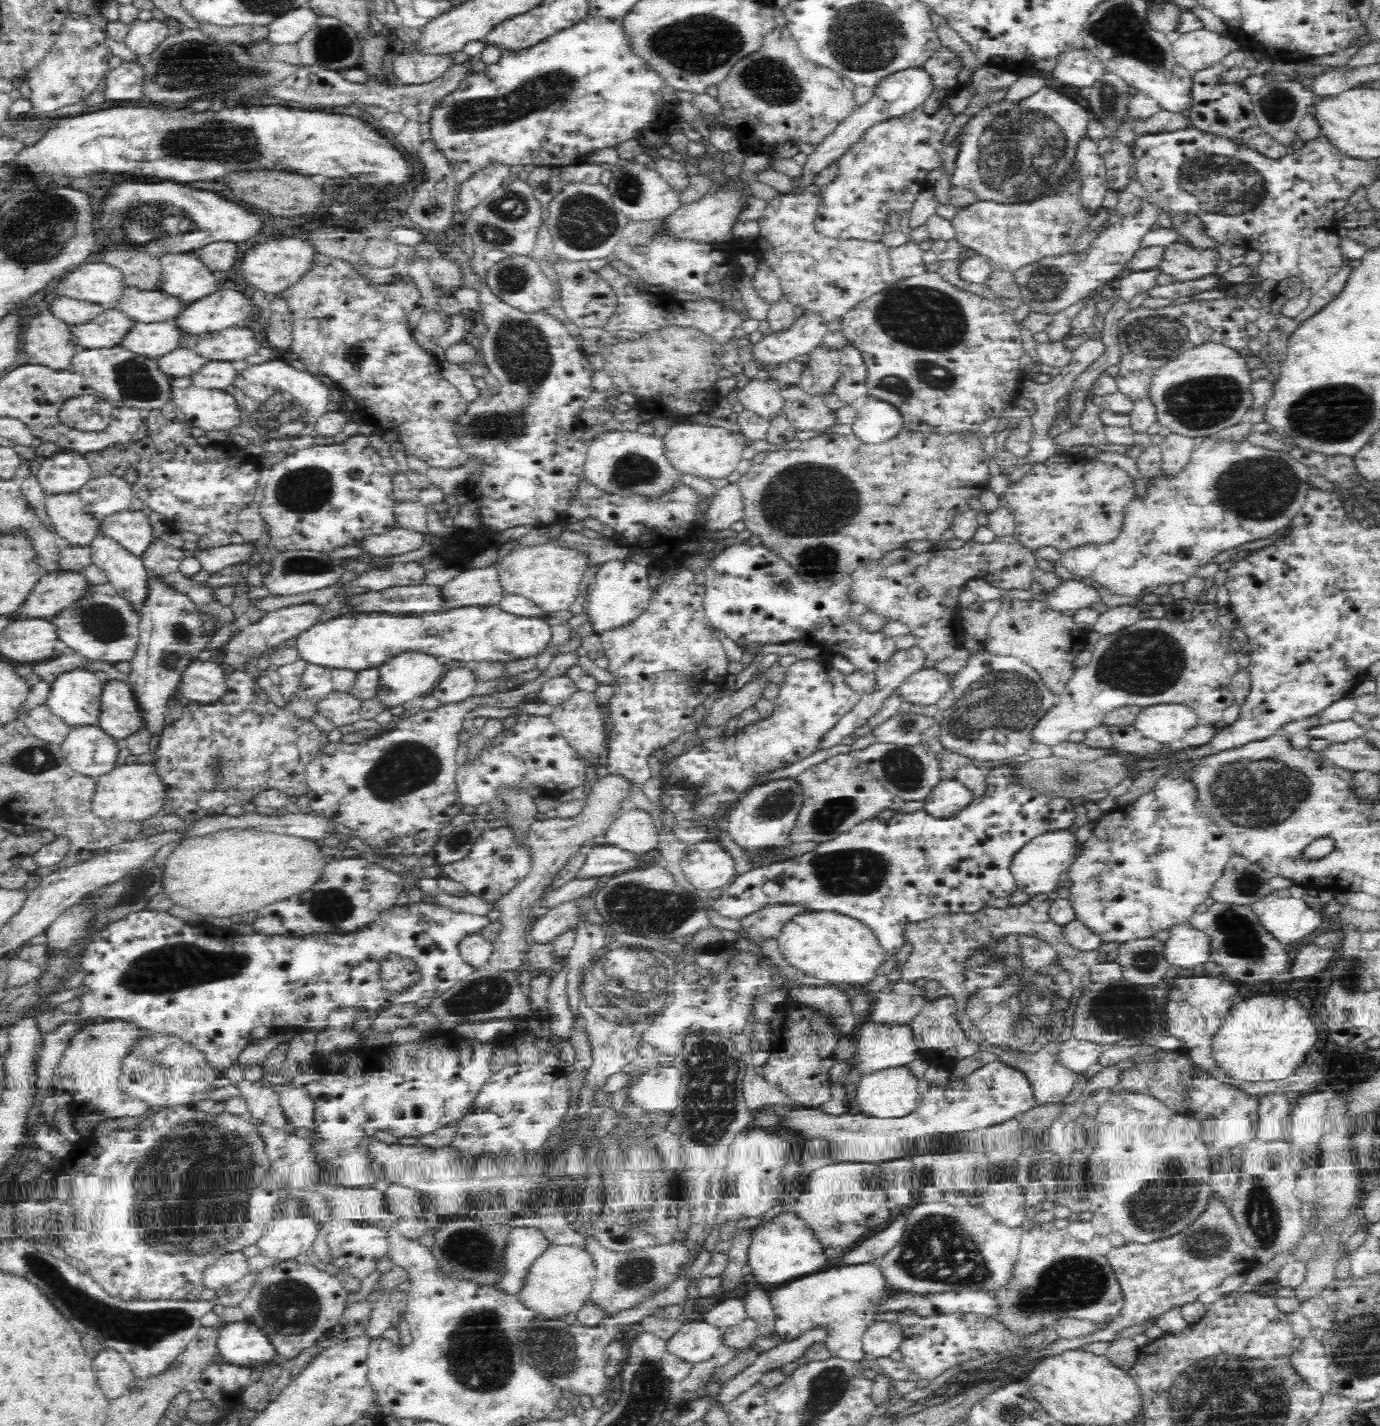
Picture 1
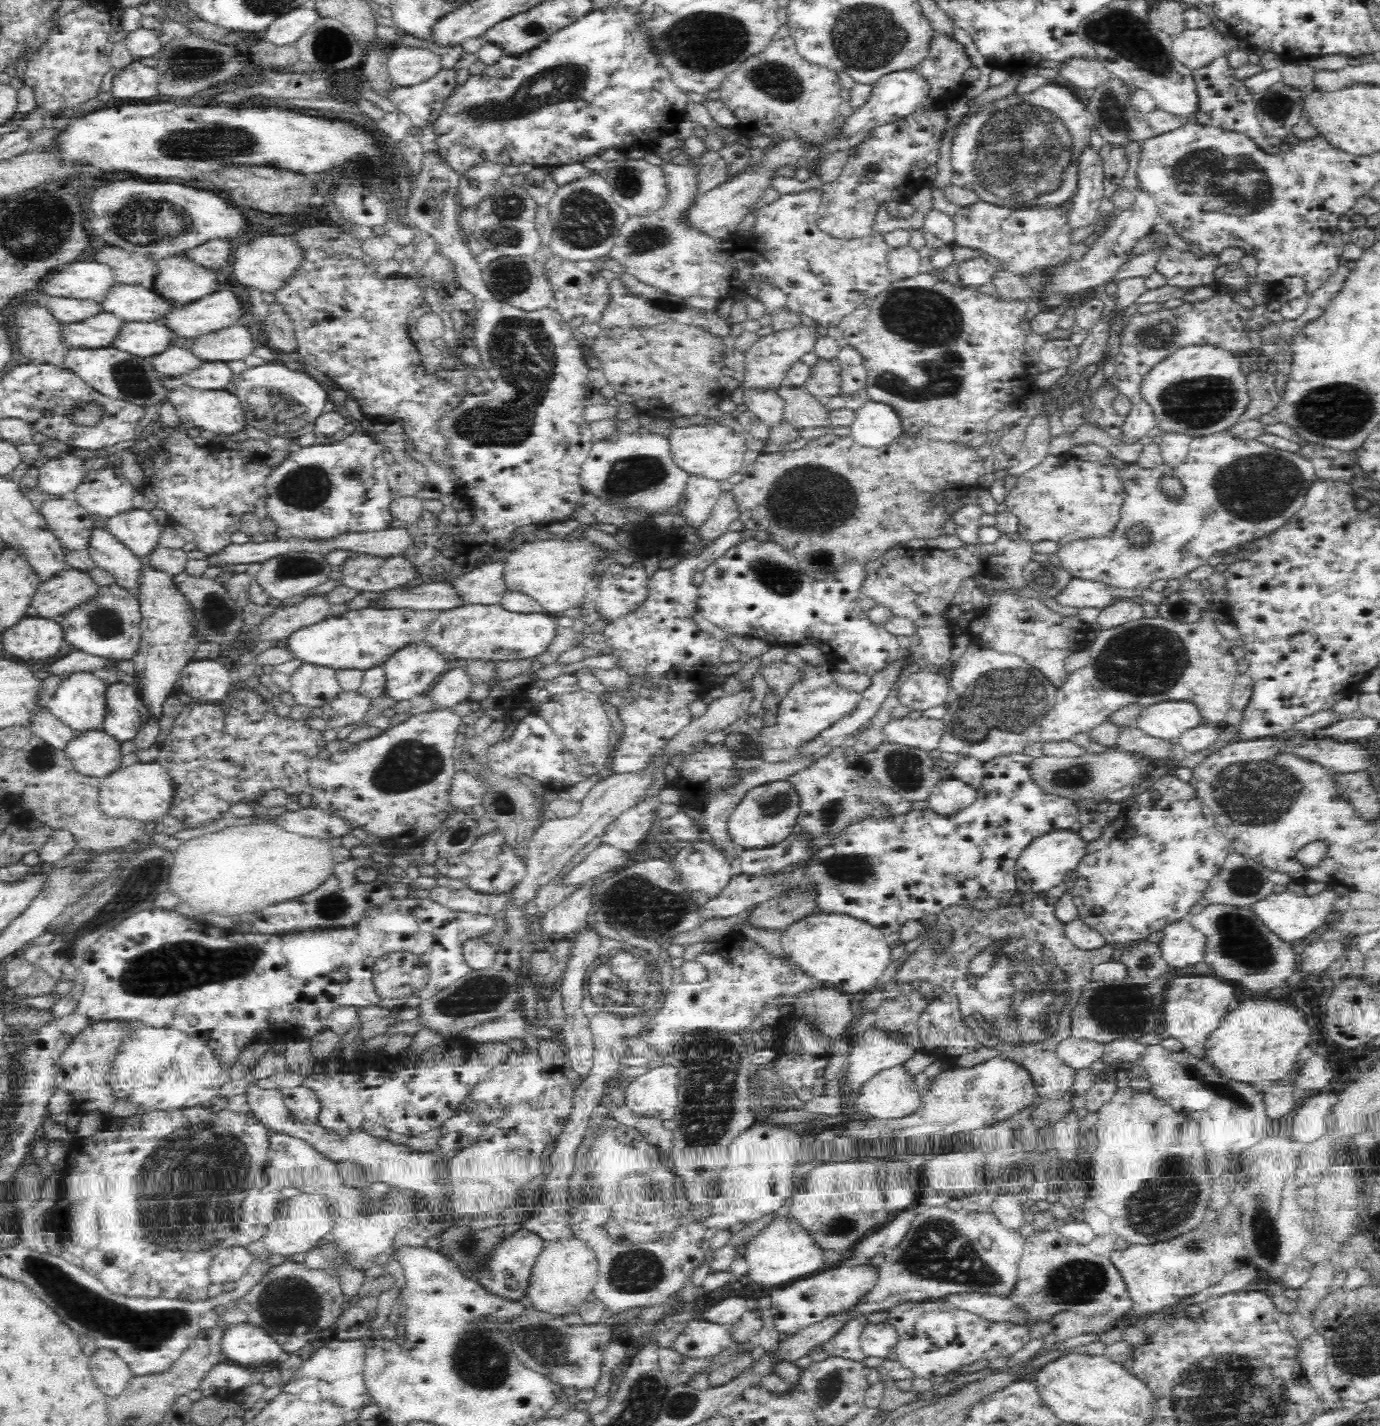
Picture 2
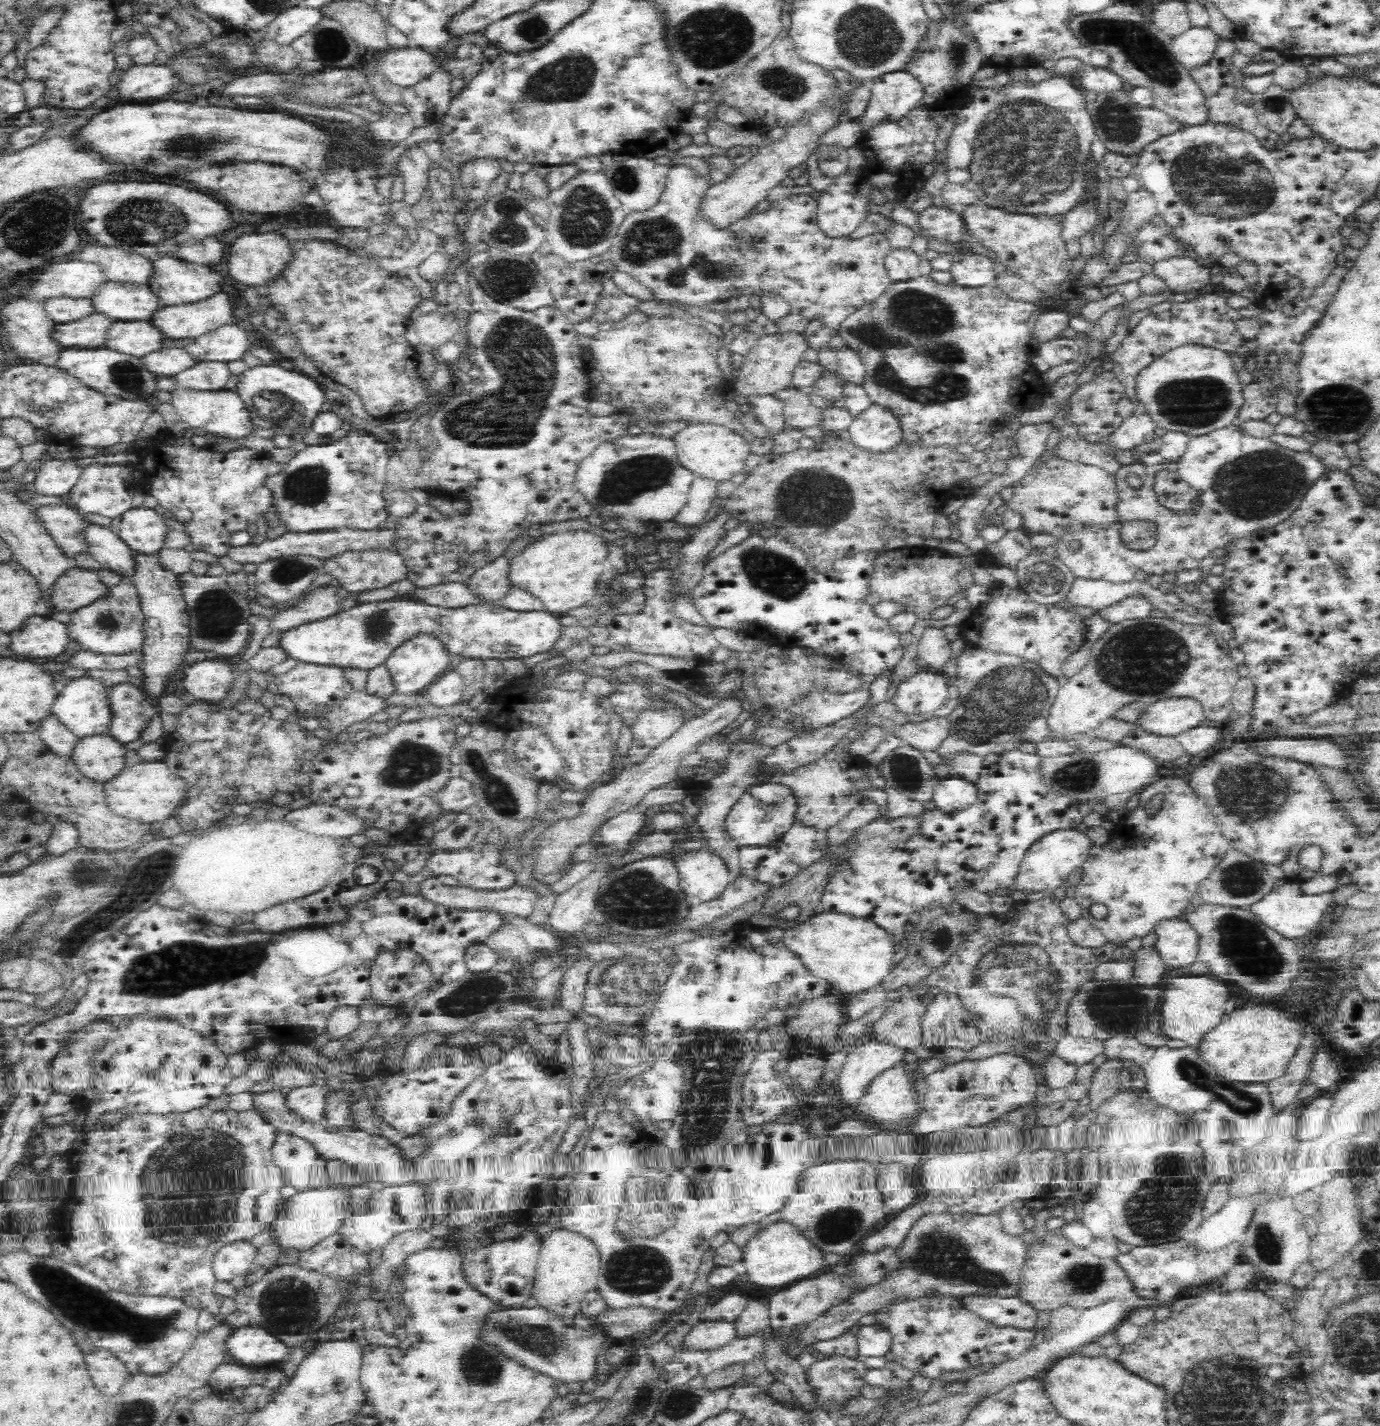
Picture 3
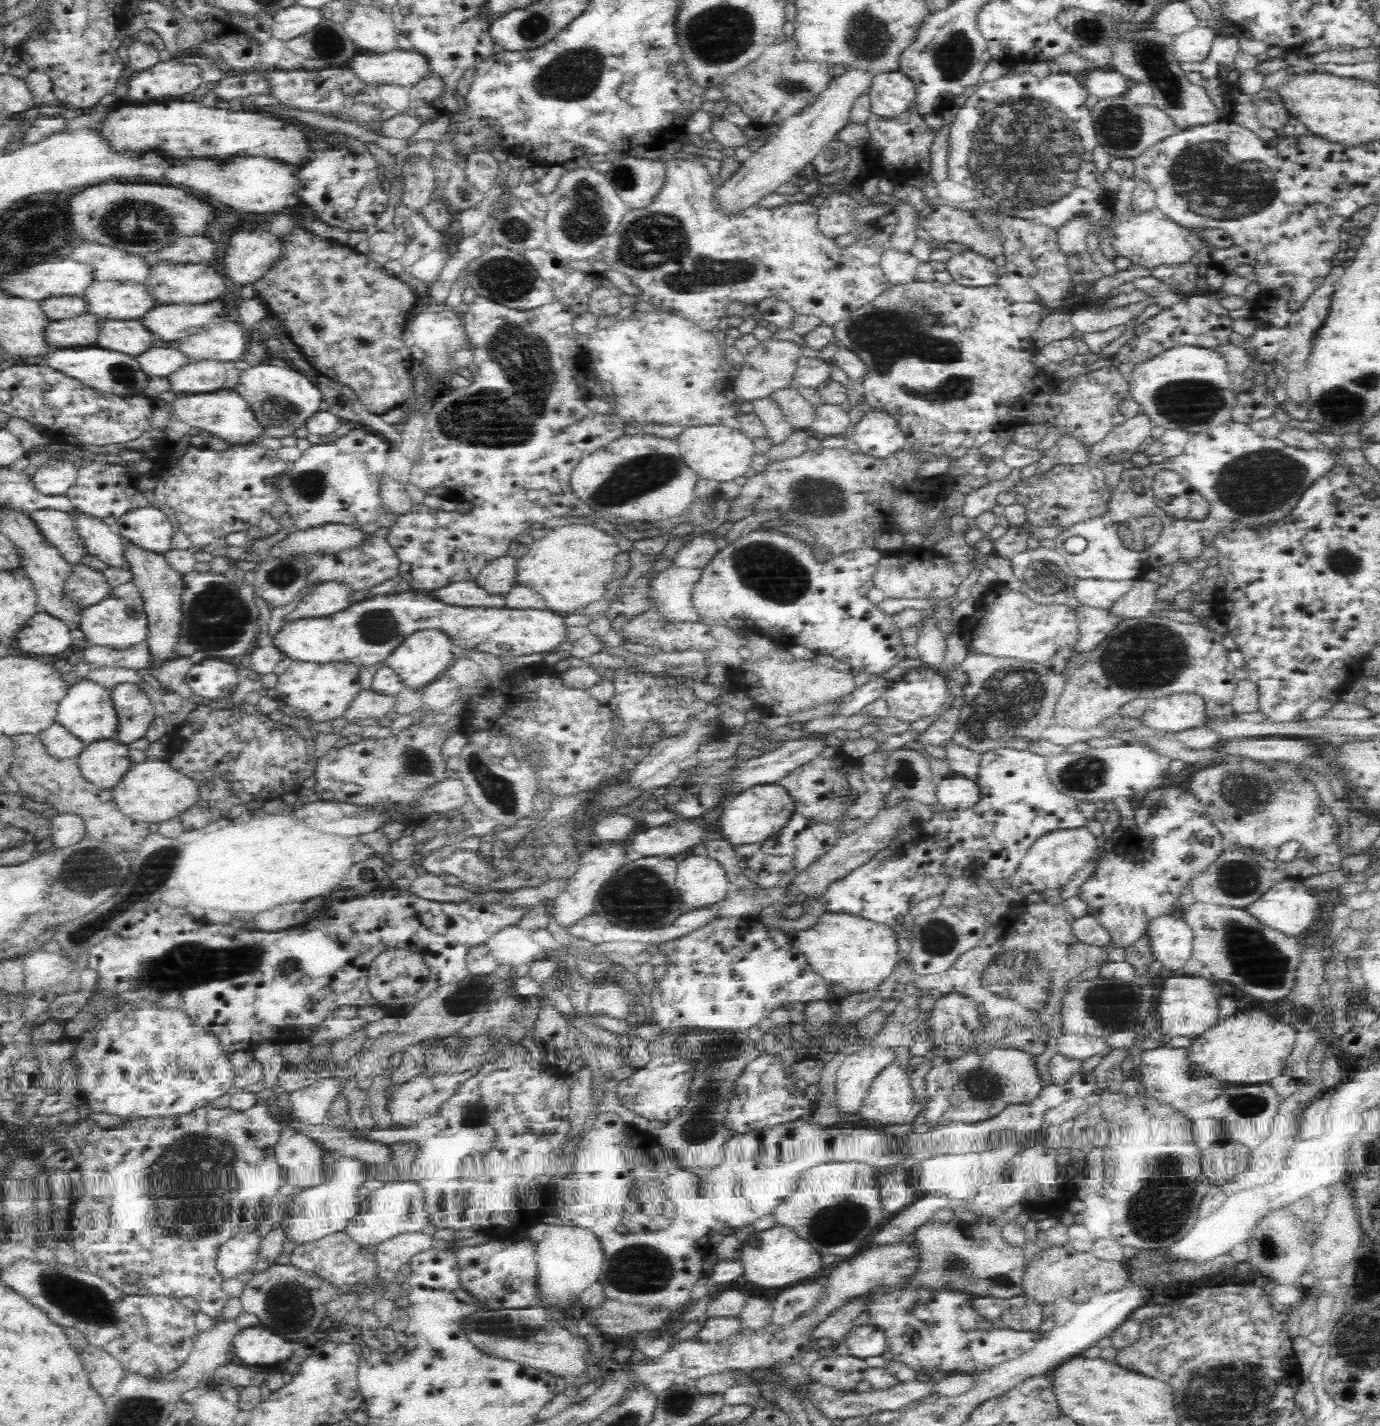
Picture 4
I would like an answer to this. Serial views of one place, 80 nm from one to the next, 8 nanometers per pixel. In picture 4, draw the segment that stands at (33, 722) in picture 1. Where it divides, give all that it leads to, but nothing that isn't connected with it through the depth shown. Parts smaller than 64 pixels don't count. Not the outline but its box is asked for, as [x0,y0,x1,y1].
[40,722,86,760]

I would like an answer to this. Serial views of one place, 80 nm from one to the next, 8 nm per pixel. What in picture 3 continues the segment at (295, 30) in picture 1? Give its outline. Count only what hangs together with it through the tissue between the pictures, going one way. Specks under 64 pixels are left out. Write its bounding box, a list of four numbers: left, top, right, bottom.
[267,4,323,46]

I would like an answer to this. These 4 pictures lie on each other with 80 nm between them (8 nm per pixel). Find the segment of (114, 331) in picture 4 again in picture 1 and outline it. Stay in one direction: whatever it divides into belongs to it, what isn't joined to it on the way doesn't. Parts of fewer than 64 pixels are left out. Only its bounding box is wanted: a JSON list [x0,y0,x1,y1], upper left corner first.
[120,322,182,359]

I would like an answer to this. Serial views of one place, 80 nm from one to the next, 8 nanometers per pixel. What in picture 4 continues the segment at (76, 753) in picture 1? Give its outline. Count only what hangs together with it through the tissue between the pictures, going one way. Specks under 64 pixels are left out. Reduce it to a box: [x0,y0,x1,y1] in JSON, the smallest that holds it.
[78,740,139,791]

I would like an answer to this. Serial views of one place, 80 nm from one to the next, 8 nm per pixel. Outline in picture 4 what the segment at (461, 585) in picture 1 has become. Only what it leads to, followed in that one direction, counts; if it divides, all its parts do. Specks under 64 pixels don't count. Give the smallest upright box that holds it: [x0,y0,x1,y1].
[476,547,519,595]

